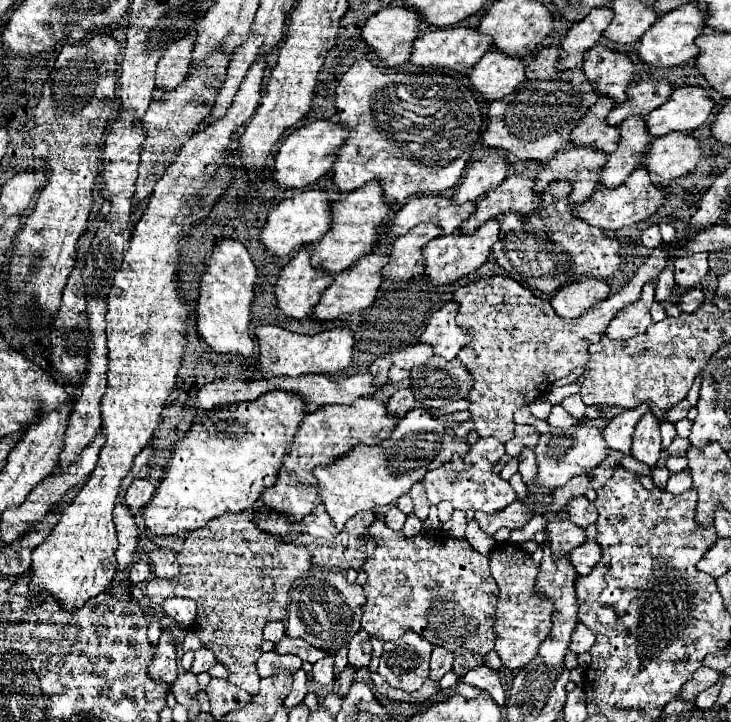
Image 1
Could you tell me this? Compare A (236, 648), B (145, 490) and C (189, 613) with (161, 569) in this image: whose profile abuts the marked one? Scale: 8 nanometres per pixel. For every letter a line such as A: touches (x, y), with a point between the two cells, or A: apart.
A: touches (174, 576)
B: apart
C: apart

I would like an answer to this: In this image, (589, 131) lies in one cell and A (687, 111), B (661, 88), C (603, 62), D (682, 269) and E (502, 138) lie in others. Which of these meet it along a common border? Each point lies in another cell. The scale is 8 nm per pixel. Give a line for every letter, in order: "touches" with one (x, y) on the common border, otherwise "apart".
A: apart
B: touches (607, 117)
C: touches (609, 98)
D: apart
E: touches (580, 120)

